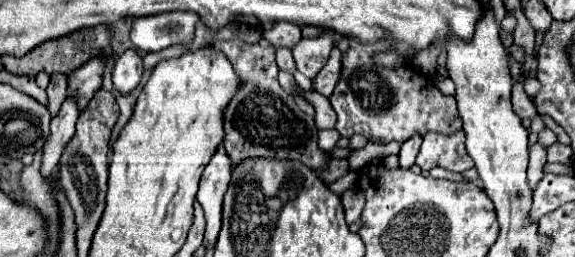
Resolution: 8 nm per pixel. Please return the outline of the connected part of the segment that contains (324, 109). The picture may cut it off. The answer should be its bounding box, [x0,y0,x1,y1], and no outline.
[302,91,336,131]

